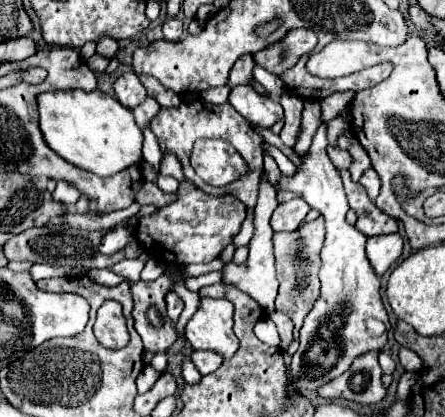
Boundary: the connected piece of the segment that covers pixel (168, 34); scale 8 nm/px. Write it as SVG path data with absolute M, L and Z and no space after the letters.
M169 17L165 23L163 23L163 35L167 41L179 41L181 35L183 35L185 27L181 23L181 19L177 17Z

